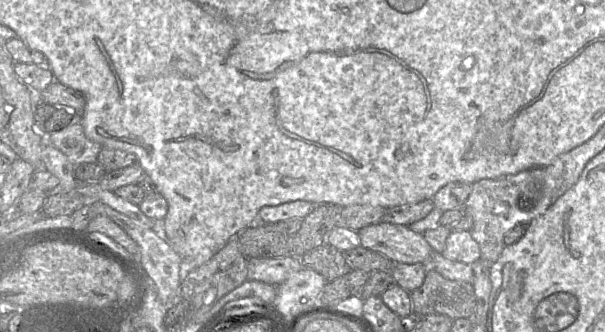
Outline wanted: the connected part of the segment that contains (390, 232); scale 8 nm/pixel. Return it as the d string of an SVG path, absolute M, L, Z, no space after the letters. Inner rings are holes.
M380 221L357 232L360 246L385 255L393 263L428 263L435 254L424 236L407 225Z

